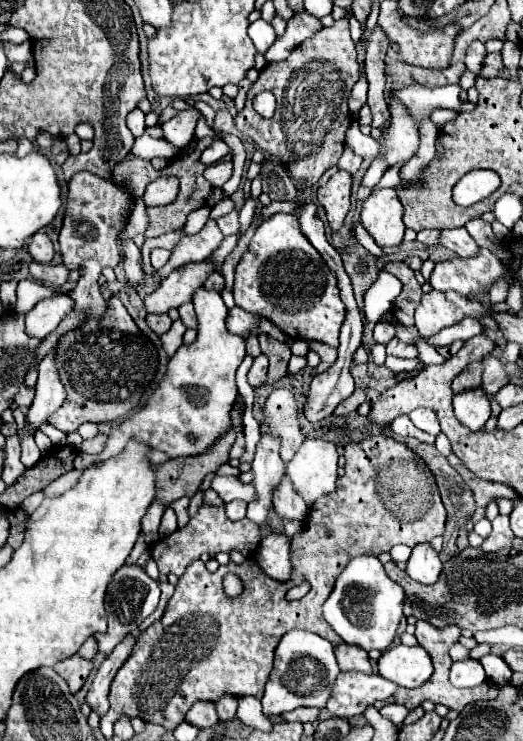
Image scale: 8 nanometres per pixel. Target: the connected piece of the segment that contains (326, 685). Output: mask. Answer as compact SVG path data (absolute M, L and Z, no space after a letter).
M306 630L286 632L276 648L274 670L268 678L266 692L262 696L264 714L276 716L288 710L296 710L300 706L324 708L338 674L340 674L340 668L334 656L334 646L328 640Z

